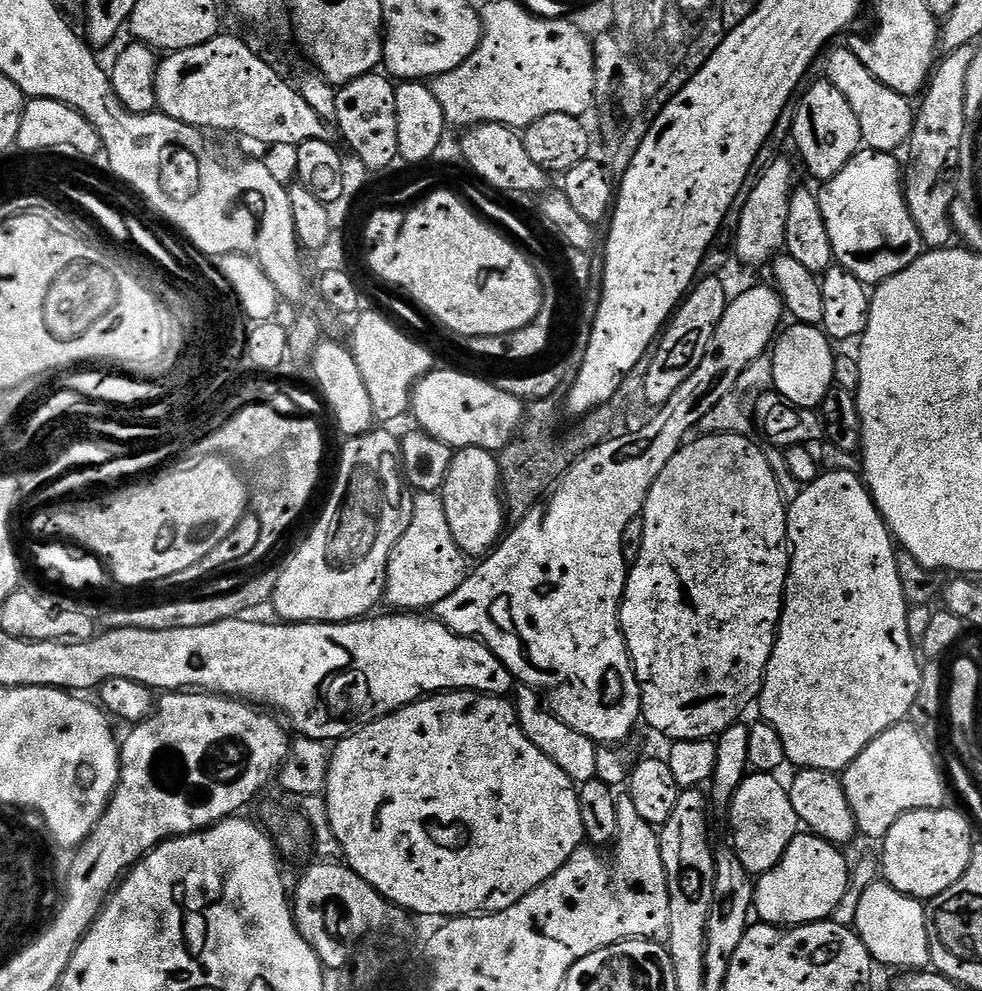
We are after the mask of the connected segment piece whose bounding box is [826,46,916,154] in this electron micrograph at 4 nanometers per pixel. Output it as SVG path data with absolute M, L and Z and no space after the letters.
M844 46L829 58L826 80L842 93L846 102L850 102L854 118L858 118L860 139L865 149L896 154L903 144L905 147L911 141L912 128L916 124L913 101L878 82L878 78L874 78L867 66L852 53L851 47Z

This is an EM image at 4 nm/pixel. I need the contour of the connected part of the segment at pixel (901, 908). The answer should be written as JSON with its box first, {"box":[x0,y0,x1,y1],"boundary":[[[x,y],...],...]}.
{"box":[854,882,931,970],"boundary":[[[875,882],[862,894],[854,930],[877,965],[889,964],[900,970],[924,970],[931,965],[928,941],[928,913],[913,896],[894,890],[887,882]]]}

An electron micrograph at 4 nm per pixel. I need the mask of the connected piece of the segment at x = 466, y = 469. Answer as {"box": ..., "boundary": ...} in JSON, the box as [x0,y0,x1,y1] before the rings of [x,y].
{"box":[442,448,506,558],"boundary":[[[462,448],[452,453],[450,470],[446,474],[446,482],[442,489],[444,505],[446,506],[446,520],[450,522],[450,532],[454,534],[454,542],[460,547],[465,557],[483,558],[495,549],[505,535],[506,511],[505,501],[502,499],[500,468],[497,457],[493,453],[481,448]]]}

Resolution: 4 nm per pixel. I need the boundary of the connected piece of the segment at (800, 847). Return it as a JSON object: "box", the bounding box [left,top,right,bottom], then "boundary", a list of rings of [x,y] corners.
{"box":[754,834,850,926],"boundary":[[[798,834],[786,846],[786,854],[770,871],[761,874],[755,881],[754,912],[765,924],[777,926],[799,926],[801,924],[817,924],[820,920],[831,917],[832,912],[842,901],[850,883],[848,860],[843,856],[841,849],[820,836]]]}

